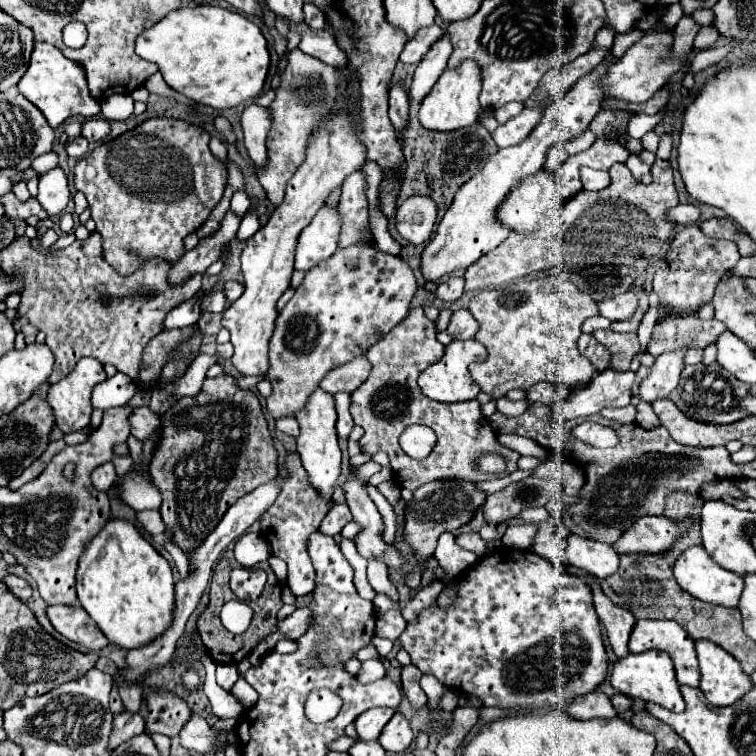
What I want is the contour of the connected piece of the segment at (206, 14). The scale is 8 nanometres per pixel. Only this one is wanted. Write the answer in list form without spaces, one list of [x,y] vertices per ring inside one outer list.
[[[195,6],[169,12],[137,36],[135,52],[155,62],[173,90],[213,108],[233,108],[255,100],[263,92],[271,66],[261,28],[243,14],[219,6]]]

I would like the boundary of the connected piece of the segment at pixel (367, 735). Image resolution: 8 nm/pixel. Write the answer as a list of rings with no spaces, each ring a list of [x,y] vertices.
[[[371,708],[367,712],[363,712],[361,716],[357,716],[355,726],[357,726],[357,734],[361,740],[377,740],[383,726],[391,720],[391,716],[395,714],[393,708]]]

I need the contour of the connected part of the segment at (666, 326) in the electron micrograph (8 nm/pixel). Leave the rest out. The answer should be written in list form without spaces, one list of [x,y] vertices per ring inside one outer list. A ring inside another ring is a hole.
[[[663,316],[655,324],[647,352],[657,358],[667,350],[675,350],[683,346],[705,348],[711,342],[715,342],[715,338],[721,332],[725,332],[725,324],[719,322],[717,318],[711,320],[691,318],[688,324],[688,317]]]

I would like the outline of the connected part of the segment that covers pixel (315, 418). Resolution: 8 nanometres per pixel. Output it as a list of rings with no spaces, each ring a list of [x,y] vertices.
[[[319,388],[315,394],[311,394],[307,406],[301,412],[297,412],[295,418],[301,426],[301,434],[297,438],[297,452],[301,456],[309,484],[317,490],[317,494],[321,494],[325,502],[329,502],[333,498],[333,488],[341,474],[341,448],[339,448],[337,432],[335,432],[337,414],[335,414],[333,396]]]

